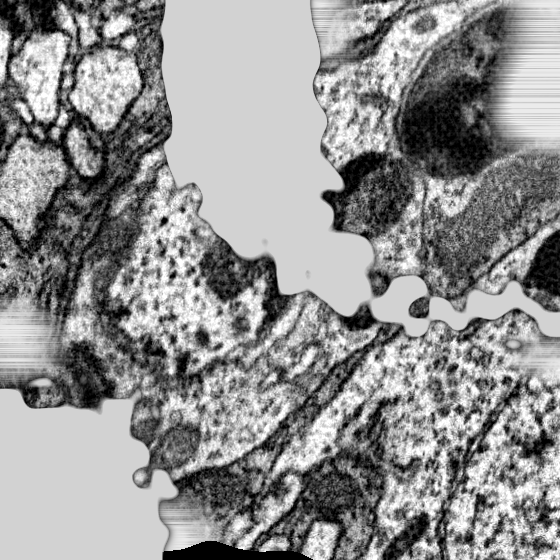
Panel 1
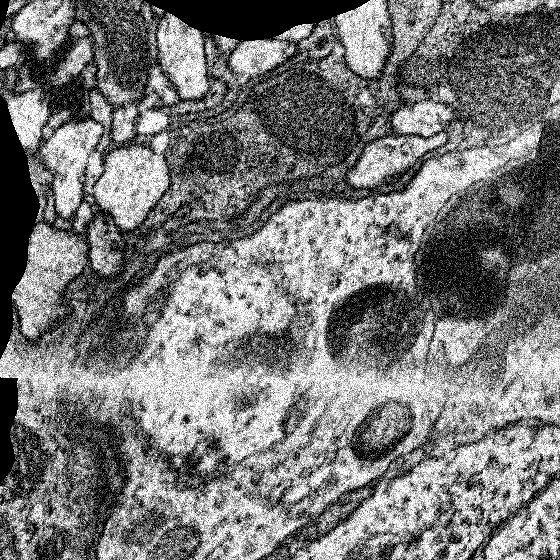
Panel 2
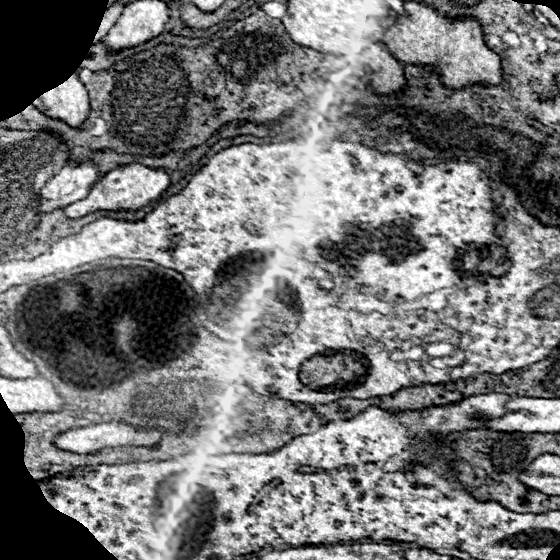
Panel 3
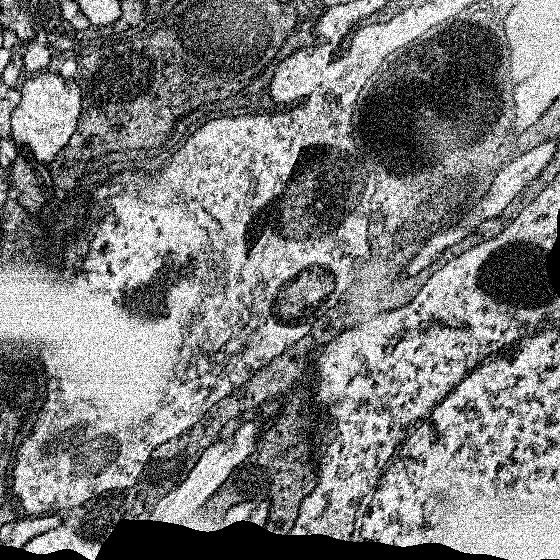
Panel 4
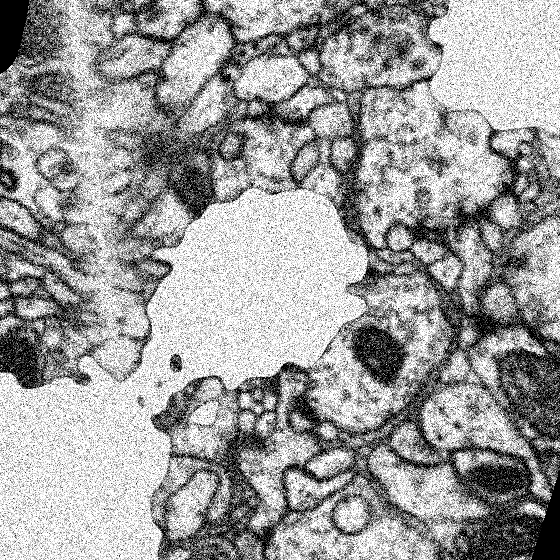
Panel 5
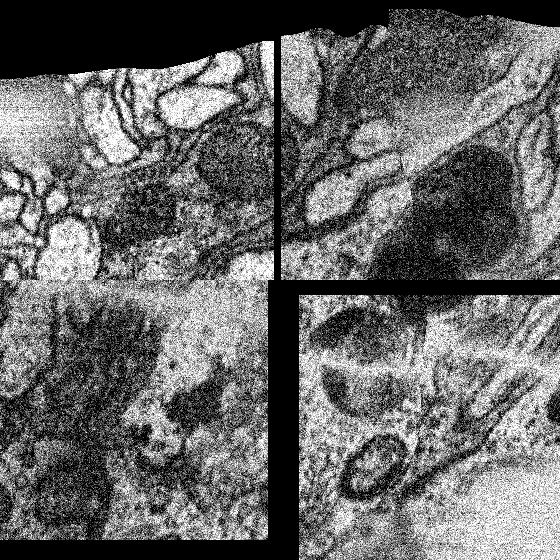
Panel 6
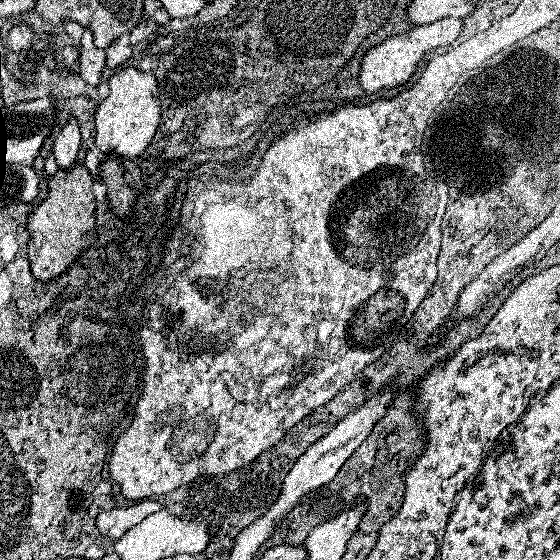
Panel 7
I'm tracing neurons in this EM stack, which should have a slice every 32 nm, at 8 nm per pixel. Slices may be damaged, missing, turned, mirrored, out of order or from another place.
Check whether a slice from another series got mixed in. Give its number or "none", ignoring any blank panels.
5

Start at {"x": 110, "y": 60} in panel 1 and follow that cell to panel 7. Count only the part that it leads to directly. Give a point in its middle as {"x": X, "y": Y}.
{"x": 127, "y": 122}

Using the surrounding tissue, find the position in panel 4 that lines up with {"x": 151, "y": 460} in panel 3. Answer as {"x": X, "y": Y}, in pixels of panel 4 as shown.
{"x": 511, "y": 220}

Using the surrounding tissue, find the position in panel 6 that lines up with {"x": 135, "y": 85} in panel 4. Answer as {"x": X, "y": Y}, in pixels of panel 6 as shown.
{"x": 156, "y": 219}

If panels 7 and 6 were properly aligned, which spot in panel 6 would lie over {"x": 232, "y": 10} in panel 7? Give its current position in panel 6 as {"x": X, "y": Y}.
{"x": 169, "y": 157}

